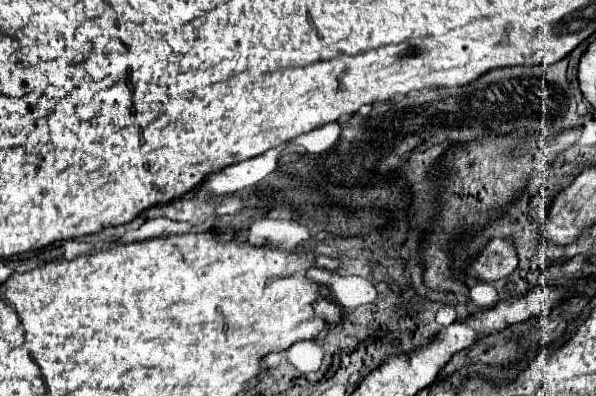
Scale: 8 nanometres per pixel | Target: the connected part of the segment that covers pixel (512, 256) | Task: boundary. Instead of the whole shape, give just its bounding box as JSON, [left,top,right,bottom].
[468,239,518,281]

